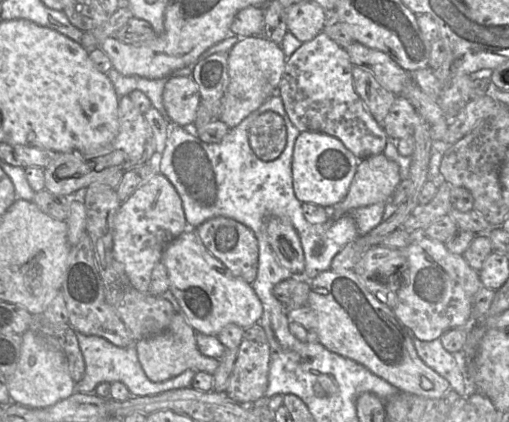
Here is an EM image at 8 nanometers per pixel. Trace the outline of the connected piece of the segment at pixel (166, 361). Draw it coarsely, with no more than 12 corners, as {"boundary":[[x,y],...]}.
{"boundary":[[182,312],[162,333],[137,341],[153,382],[189,369],[213,375],[220,359],[199,351]]}

